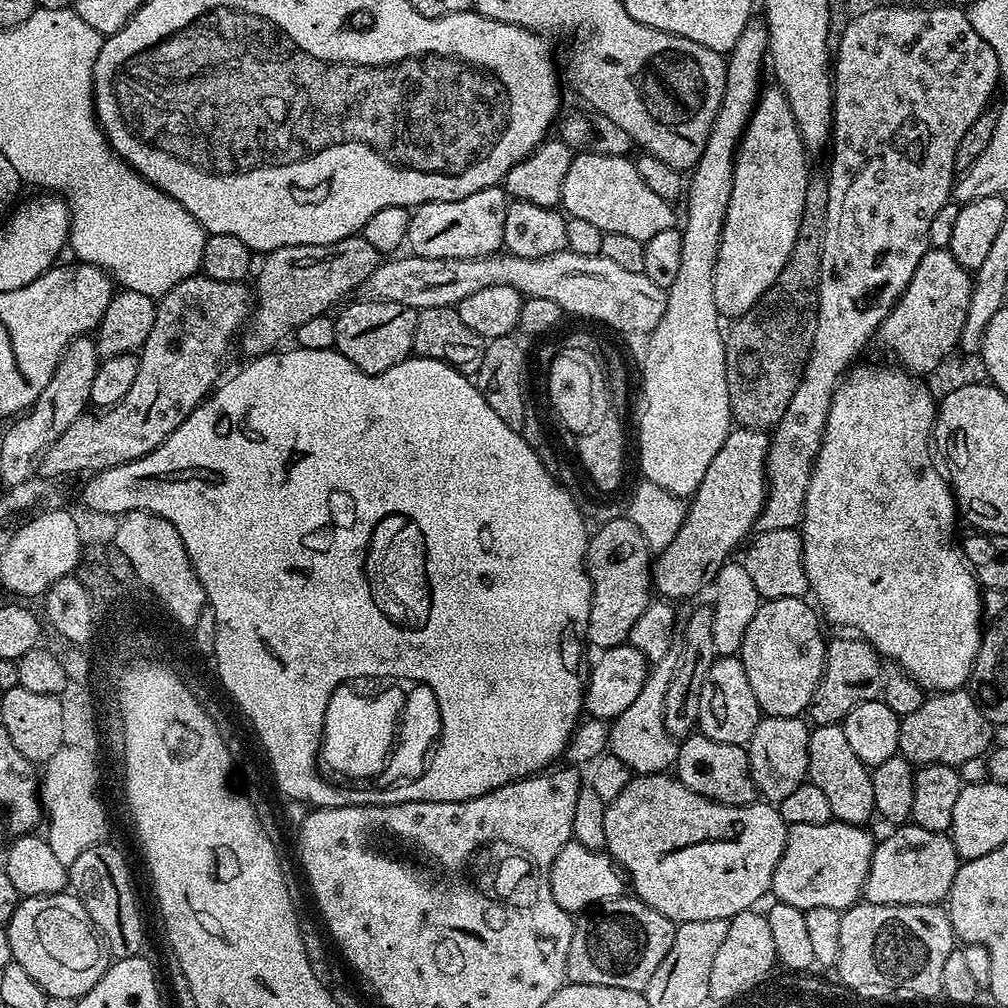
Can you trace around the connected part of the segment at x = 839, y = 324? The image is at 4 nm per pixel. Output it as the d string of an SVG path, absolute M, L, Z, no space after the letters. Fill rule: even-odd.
M880 4L877 8L865 7L856 13L856 17L848 23L846 30L842 30L842 38L838 50L834 54L834 87L832 90L832 134L830 137L830 153L832 152L832 165L826 171L828 182L828 205L826 206L826 222L824 223L824 237L820 251L820 281L818 282L818 310L816 311L816 333L812 339L812 353L808 356L808 365L804 367L804 374L800 378L800 385L794 390L794 398L790 398L790 406L786 406L786 414L771 429L768 442L768 459L766 461L766 479L768 494L764 498L764 505L756 519L755 531L768 532L771 528L799 529L804 517L806 506L806 490L810 486L812 463L820 449L824 437L826 418L830 410L832 395L836 393L842 377L853 367L856 355L863 348L868 339L877 335L880 323L890 314L890 310L898 302L898 298L914 278L914 270L918 270L918 262L930 247L930 222L934 222L934 214L942 210L944 204L949 203L952 194L952 185L956 171L956 155L958 142L962 142L966 130L977 121L978 117L989 111L992 95L996 87L1002 83L998 54L990 50L989 44L979 36L978 30L970 26L967 11L961 8L911 8L908 4Z

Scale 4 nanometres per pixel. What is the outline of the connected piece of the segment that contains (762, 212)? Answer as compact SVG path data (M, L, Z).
M779 86L771 87L765 87L761 91L759 103L757 103L756 109L752 112L750 122L746 126L743 138L740 140L740 149L736 151L734 188L730 190L730 204L726 210L726 218L724 219L718 260L714 266L714 302L716 303L716 309L720 312L721 317L724 318L728 318L728 316L739 318L746 315L764 297L766 290L770 290L770 286L774 286L778 274L782 274L782 266L786 266L786 258L790 258L790 250L794 250L794 238L798 238L798 222L802 222L802 206L804 205L810 179L810 171L808 172L808 159L810 159L810 156L800 137L798 122L794 122L794 114L790 110L786 94Z

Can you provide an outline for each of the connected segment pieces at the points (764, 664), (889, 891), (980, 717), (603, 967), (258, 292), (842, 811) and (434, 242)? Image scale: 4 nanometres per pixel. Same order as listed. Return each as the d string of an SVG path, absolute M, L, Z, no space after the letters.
M799 596L764 600L746 630L746 638L742 638L738 655L746 670L746 678L750 678L750 690L754 690L754 698L758 698L764 716L807 713L808 704L820 684L824 673L826 635L820 629L821 617L817 609L808 602Z
M911 822L893 827L889 832L892 833L872 849L872 861L864 883L863 899L869 904L943 905L947 901L950 886L954 886L954 874L960 869L962 863L959 854L956 853L951 835L922 830L922 826Z
M955 688L949 692L937 692L929 695L914 710L914 714L903 717L898 730L899 755L905 756L913 766L923 766L925 764L945 764L951 768L959 769L962 762L969 758L978 758L993 747L994 744L994 725L985 714L981 701L976 700L964 688Z
M625 894L615 900L603 900L577 915L572 925L570 938L570 954L566 958L566 977L574 984L590 986L622 986L622 990L643 992L650 982L654 970L658 970L658 962L666 958L670 946L674 942L676 924L649 904L642 903L638 898Z
M362 234L326 246L286 246L267 255L262 274L254 279L252 314L238 336L238 348L248 358L277 351L283 345L280 343L296 333L302 322L331 313L332 307L335 309L341 301L351 297L360 284L374 274L382 259L382 254L374 250Z
M818 724L809 731L810 746L808 747L808 780L830 802L833 817L843 824L867 825L868 819L873 819L874 782L867 764L854 754L850 742L846 738L840 724Z
M503 187L487 188L454 202L421 204L412 212L406 241L411 255L422 258L478 258L494 256L504 248L506 210L510 197Z

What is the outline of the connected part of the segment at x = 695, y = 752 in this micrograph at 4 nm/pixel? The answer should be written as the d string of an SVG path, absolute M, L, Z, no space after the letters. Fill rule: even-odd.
M699 734L683 737L679 741L679 748L674 763L674 775L682 781L694 794L702 794L706 799L719 804L751 804L757 799L756 783L752 781L747 751L739 744L730 742L714 742L710 738Z

